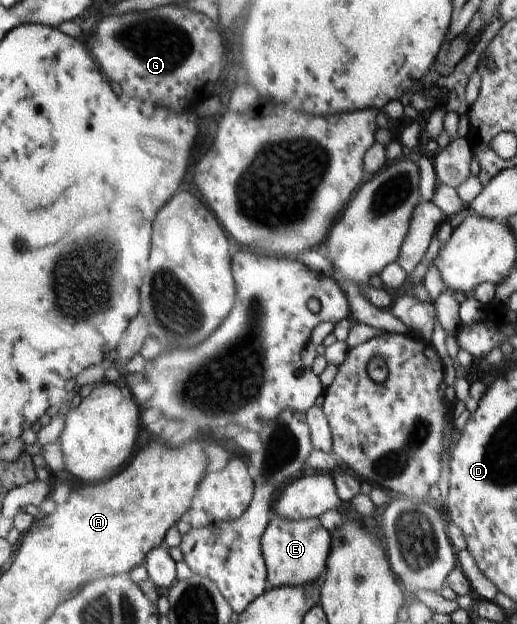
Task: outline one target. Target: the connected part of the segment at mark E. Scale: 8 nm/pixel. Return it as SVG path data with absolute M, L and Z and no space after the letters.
M275 514L268 530L261 536L261 549L268 566L268 580L274 589L302 587L308 583L321 585L328 574L332 534L321 526L317 518L288 521Z

